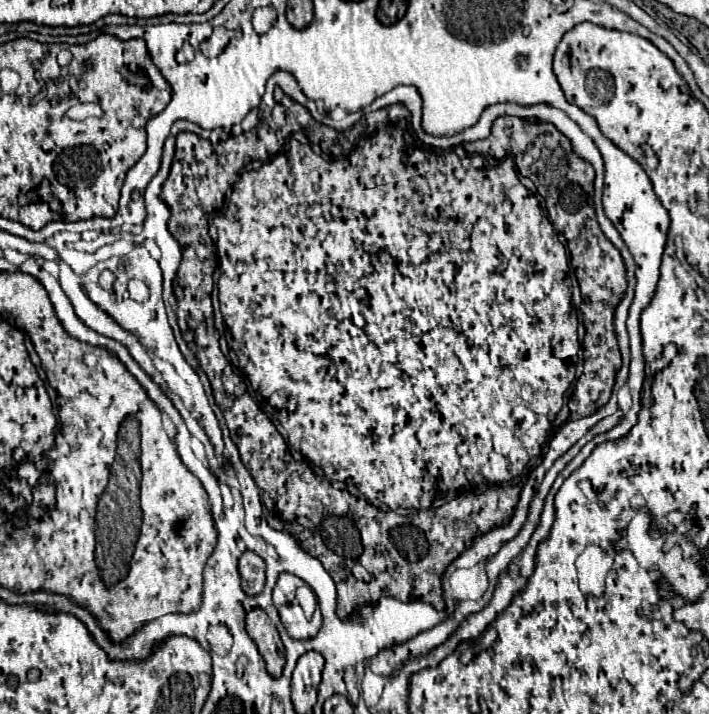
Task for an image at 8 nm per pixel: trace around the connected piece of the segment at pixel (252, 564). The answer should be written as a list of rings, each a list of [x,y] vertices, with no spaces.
[[[247,551],[239,559],[239,573],[241,573],[241,587],[247,595],[259,595],[265,585],[265,563],[259,555]]]

